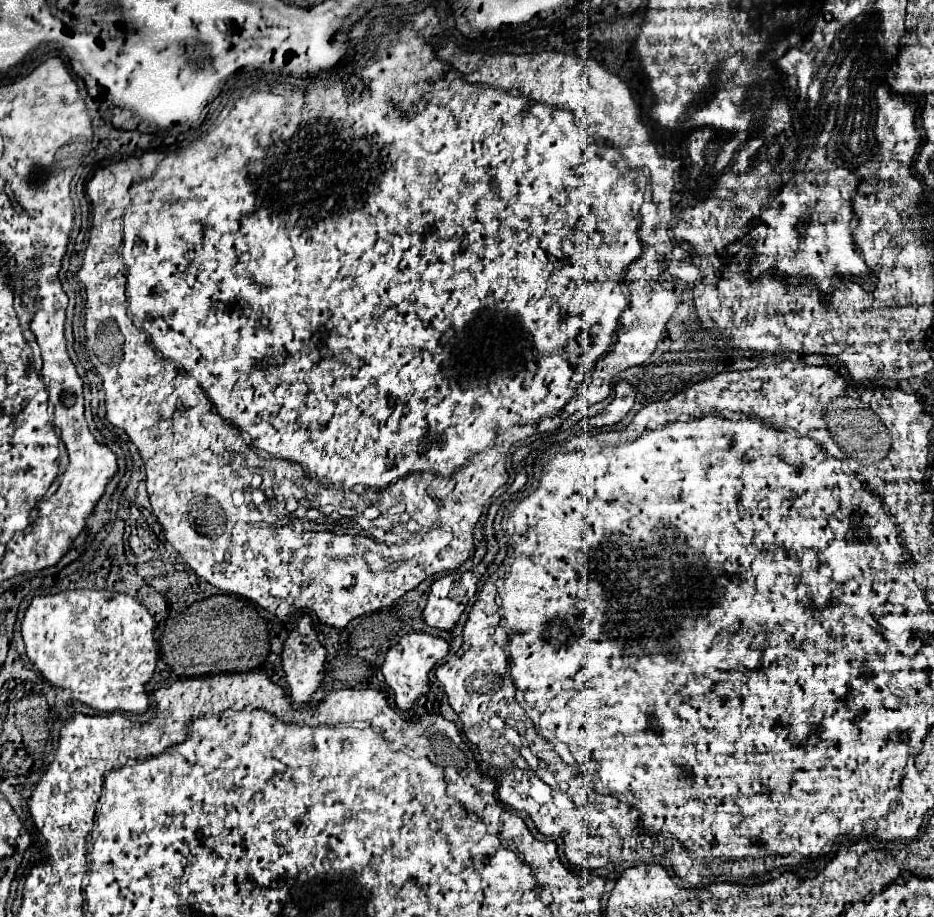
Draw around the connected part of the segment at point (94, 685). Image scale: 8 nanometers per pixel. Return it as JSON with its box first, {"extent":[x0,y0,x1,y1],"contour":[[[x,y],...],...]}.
{"extent":[21,590,159,714],"contour":[[[65,590],[55,596],[37,596],[29,604],[21,624],[27,656],[51,684],[69,688],[73,698],[89,708],[125,714],[145,714],[149,710],[149,694],[145,686],[153,678],[159,658],[155,630],[155,616],[141,602],[129,594],[109,590]]]}

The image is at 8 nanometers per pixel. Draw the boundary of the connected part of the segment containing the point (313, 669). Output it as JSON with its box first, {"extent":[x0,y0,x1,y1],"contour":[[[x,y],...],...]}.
{"extent":[281,616,327,704],"contour":[[[309,616],[299,618],[299,628],[295,628],[289,634],[281,658],[283,658],[283,670],[287,674],[287,684],[289,684],[289,690],[291,690],[291,700],[295,704],[309,704],[313,700],[313,694],[319,690],[319,686],[323,682],[325,658],[327,658],[327,650],[325,650],[325,646],[321,646],[317,632],[311,626]]]}

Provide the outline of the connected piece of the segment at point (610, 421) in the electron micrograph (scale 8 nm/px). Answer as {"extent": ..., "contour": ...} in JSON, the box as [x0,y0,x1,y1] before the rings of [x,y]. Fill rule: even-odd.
{"extent":[587,382,635,430],"contour":[[[619,382],[615,386],[615,400],[609,406],[605,406],[601,414],[597,414],[595,418],[589,418],[587,428],[595,430],[595,428],[619,424],[629,414],[633,404],[635,404],[635,390],[633,390],[633,386],[625,384],[625,382]]]}

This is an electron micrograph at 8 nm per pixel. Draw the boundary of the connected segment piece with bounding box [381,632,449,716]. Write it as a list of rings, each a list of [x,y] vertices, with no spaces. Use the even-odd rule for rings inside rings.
[[[411,632],[407,636],[403,636],[401,642],[395,644],[387,652],[387,658],[385,658],[385,664],[381,670],[383,670],[385,682],[395,692],[395,704],[399,710],[403,710],[409,716],[415,716],[415,712],[413,712],[415,702],[429,692],[429,672],[433,670],[433,666],[443,662],[443,658],[447,654],[449,654],[449,644],[443,638],[431,636],[425,632]]]

